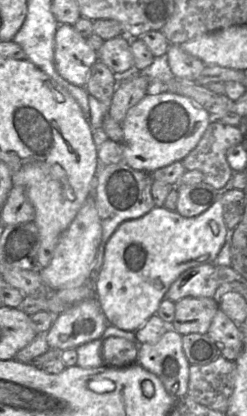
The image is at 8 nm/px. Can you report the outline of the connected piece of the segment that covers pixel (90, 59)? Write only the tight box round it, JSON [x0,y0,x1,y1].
[54,24,98,87]

